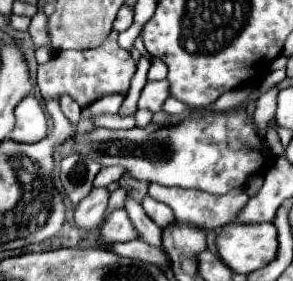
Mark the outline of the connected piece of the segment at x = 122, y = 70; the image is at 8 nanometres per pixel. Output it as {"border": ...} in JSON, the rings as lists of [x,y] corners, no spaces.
{"border":[[[111,31],[111,35],[103,41],[101,47],[81,51],[75,55],[75,51],[59,51],[53,55],[49,63],[39,65],[37,73],[37,85],[41,89],[41,95],[47,97],[61,97],[71,95],[79,105],[91,105],[97,99],[109,95],[109,93],[127,93],[131,77],[135,75],[137,63],[131,59],[129,51],[121,49],[117,43],[117,33]]]}

